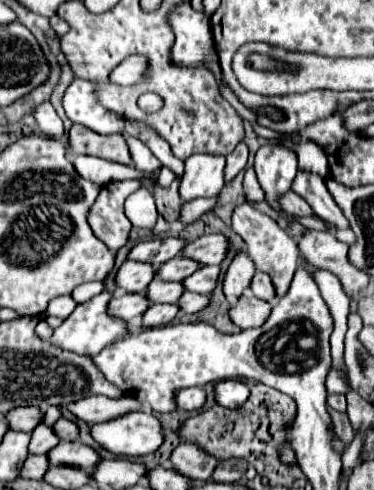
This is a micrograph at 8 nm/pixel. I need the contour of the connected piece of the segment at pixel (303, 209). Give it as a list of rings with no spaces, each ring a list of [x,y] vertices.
[[[286,191],[280,197],[280,207],[284,207],[284,211],[292,213],[292,215],[300,215],[300,217],[310,217],[312,215],[312,209],[308,207],[308,203],[300,195],[296,195],[294,191]]]

